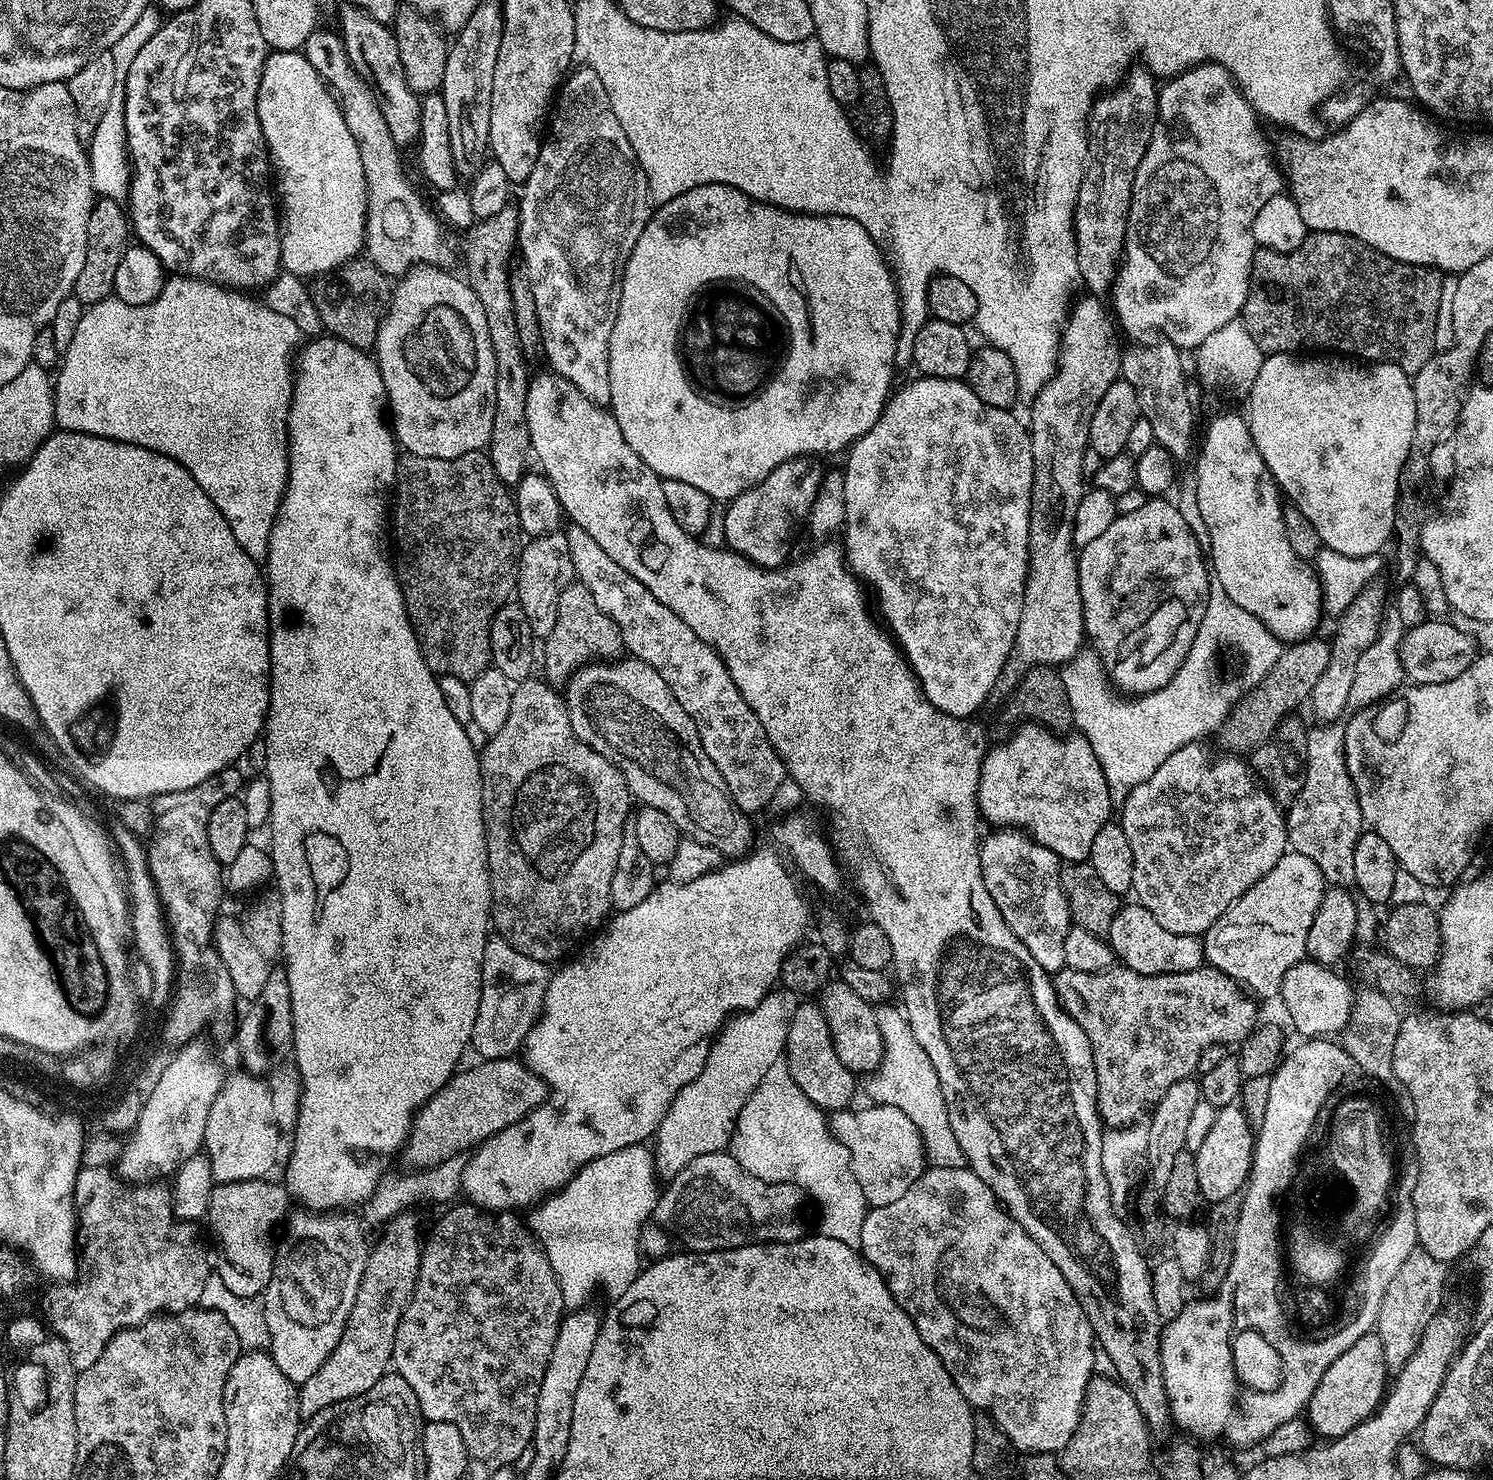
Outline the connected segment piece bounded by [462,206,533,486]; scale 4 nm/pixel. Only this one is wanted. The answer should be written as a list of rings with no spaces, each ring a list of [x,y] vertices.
[[[515,207],[498,210],[494,218],[473,223],[468,237],[462,240],[462,264],[468,267],[468,285],[478,294],[482,310],[486,310],[486,326],[490,330],[490,346],[494,346],[494,426],[490,430],[486,455],[503,484],[514,486],[524,477],[529,467],[528,456],[533,455],[530,442],[530,426],[526,422],[526,394],[528,393],[529,361],[518,342],[518,330],[514,326],[514,302],[512,301],[512,255],[518,252],[520,239],[520,214]]]

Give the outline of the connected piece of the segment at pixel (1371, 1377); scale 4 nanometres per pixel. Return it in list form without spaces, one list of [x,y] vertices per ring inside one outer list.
[[[1375,1331],[1358,1338],[1354,1346],[1335,1353],[1332,1358],[1328,1369],[1319,1373],[1320,1381],[1306,1409],[1307,1423],[1314,1429],[1317,1437],[1324,1436],[1320,1438],[1341,1436],[1370,1419],[1386,1395],[1386,1383],[1390,1378],[1386,1359],[1383,1357],[1382,1338]]]

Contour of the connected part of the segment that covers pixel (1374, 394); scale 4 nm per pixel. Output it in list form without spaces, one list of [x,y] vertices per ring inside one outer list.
[[[1274,352],[1265,355],[1262,370],[1258,370],[1258,378],[1254,378],[1254,386],[1246,394],[1248,412],[1246,419],[1248,429],[1254,438],[1254,446],[1258,446],[1258,454],[1266,462],[1270,474],[1276,479],[1277,485],[1285,497],[1318,530],[1318,538],[1323,547],[1338,550],[1338,554],[1347,556],[1375,556],[1381,551],[1384,543],[1393,539],[1395,526],[1396,498],[1399,494],[1399,471],[1410,454],[1411,439],[1415,434],[1414,390],[1409,373],[1398,366],[1383,362],[1357,362],[1352,358],[1333,358],[1328,354],[1293,354],[1290,352]]]

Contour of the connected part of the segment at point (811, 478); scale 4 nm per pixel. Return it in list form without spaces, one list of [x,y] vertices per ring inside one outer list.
[[[800,456],[790,462],[782,462],[782,466],[774,466],[762,482],[758,482],[750,490],[738,494],[727,505],[724,512],[724,540],[733,552],[739,556],[746,557],[747,560],[753,560],[758,566],[763,568],[783,568],[789,559],[788,547],[792,544],[792,531],[796,527],[803,525],[808,519],[810,506],[814,506],[814,498],[818,494],[818,486],[822,482],[825,469],[820,468],[821,461],[810,456]]]

